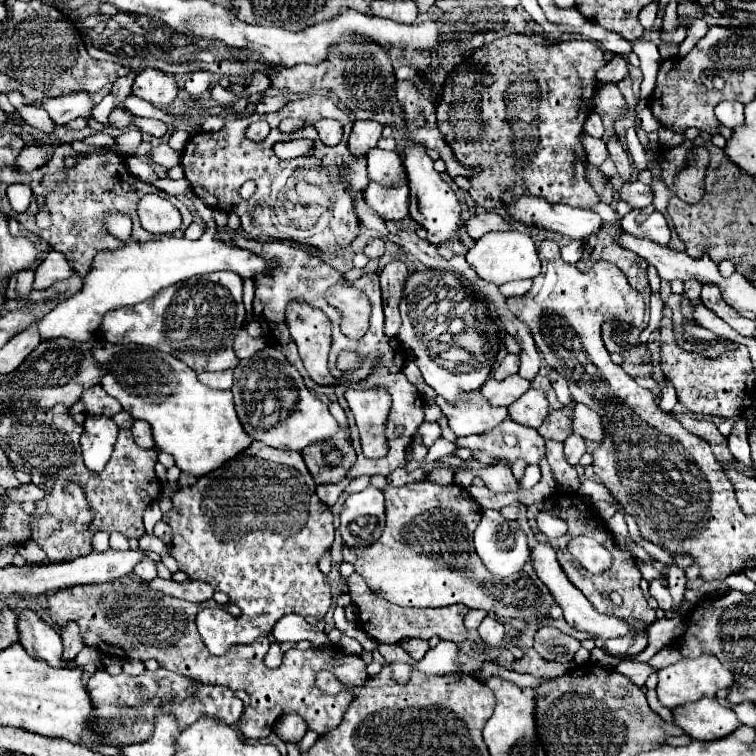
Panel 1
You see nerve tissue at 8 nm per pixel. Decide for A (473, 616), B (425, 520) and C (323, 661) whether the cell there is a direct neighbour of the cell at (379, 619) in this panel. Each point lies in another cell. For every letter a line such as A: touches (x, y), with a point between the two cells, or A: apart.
A: touches (463, 620)
B: touches (403, 605)
C: apart

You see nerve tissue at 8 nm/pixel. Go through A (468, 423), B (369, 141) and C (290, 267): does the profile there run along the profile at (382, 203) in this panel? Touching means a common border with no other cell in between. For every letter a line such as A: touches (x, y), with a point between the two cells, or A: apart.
A: apart
B: apart
C: apart

